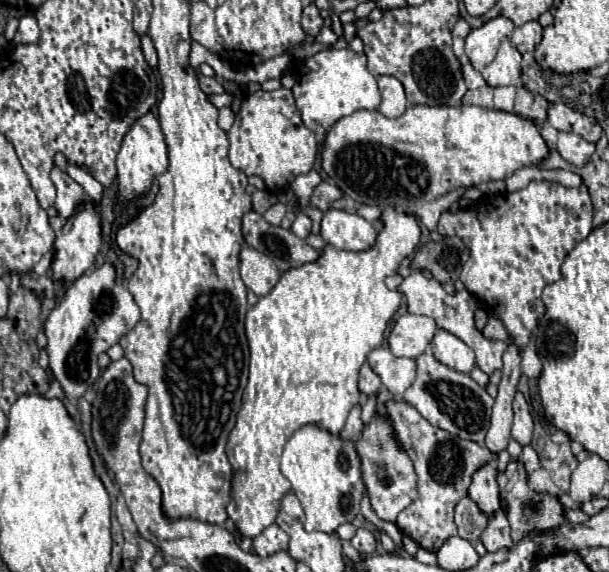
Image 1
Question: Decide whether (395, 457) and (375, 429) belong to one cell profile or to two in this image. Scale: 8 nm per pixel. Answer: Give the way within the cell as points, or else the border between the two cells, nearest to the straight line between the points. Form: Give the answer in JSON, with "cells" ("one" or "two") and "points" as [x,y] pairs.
{"cells":"one","points":[[384,442]]}

